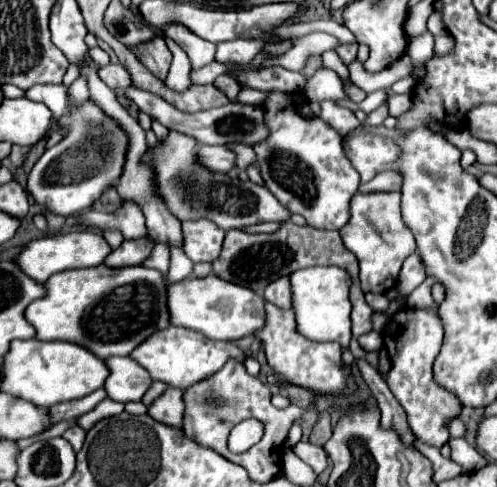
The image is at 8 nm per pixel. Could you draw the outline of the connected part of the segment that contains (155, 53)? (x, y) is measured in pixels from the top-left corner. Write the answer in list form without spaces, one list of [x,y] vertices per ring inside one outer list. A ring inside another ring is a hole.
[[[155,36],[143,44],[137,44],[135,48],[127,46],[135,56],[137,60],[147,66],[157,78],[165,80],[167,78],[167,72],[169,72],[169,66],[171,66],[171,50],[167,48],[165,40],[161,36]]]

